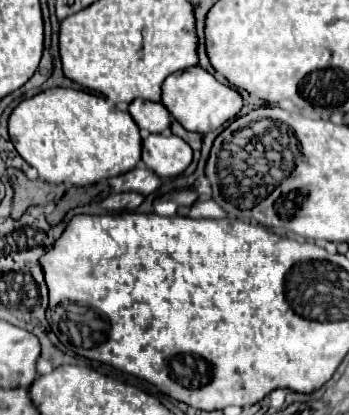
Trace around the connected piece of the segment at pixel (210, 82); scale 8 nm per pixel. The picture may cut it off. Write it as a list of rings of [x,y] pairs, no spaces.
[[[196,65],[190,69],[178,71],[164,81],[160,103],[166,105],[168,113],[184,129],[196,131],[196,133],[208,133],[208,131],[214,131],[214,129],[222,127],[226,121],[236,117],[236,113],[242,107],[242,97],[234,87],[222,85],[208,71],[204,71],[200,65]]]

